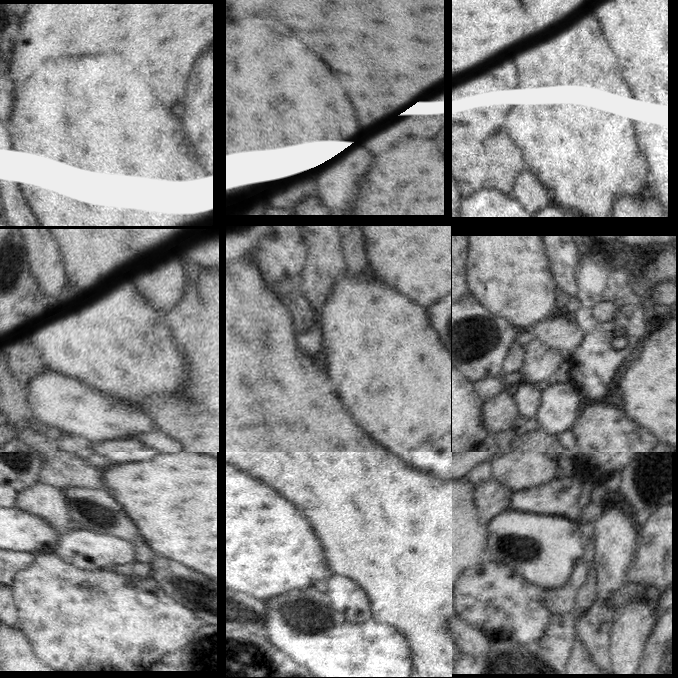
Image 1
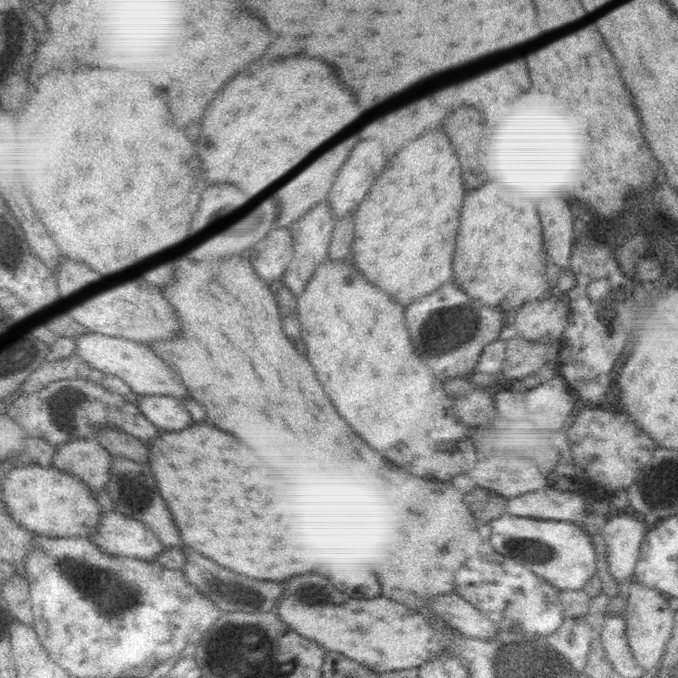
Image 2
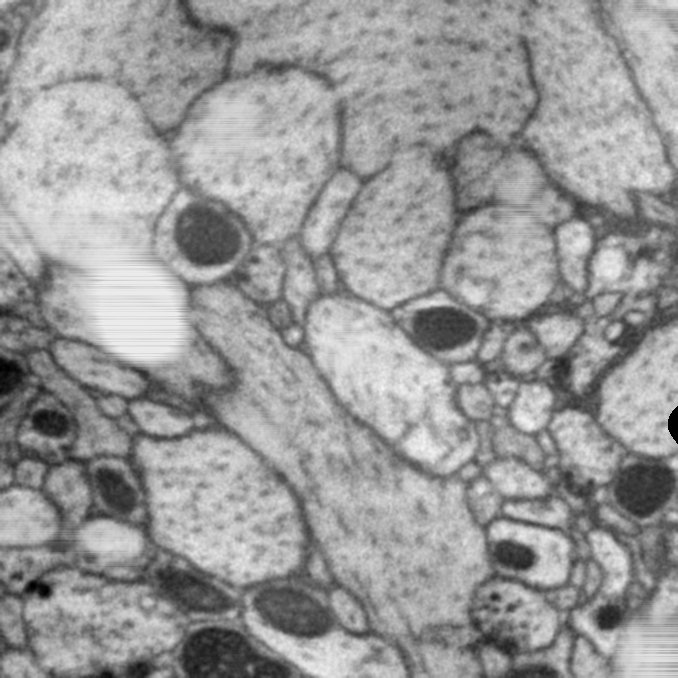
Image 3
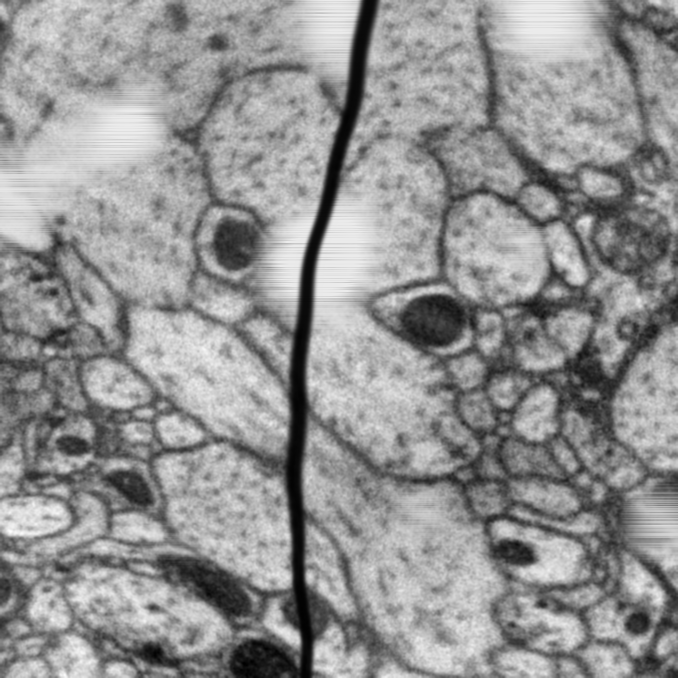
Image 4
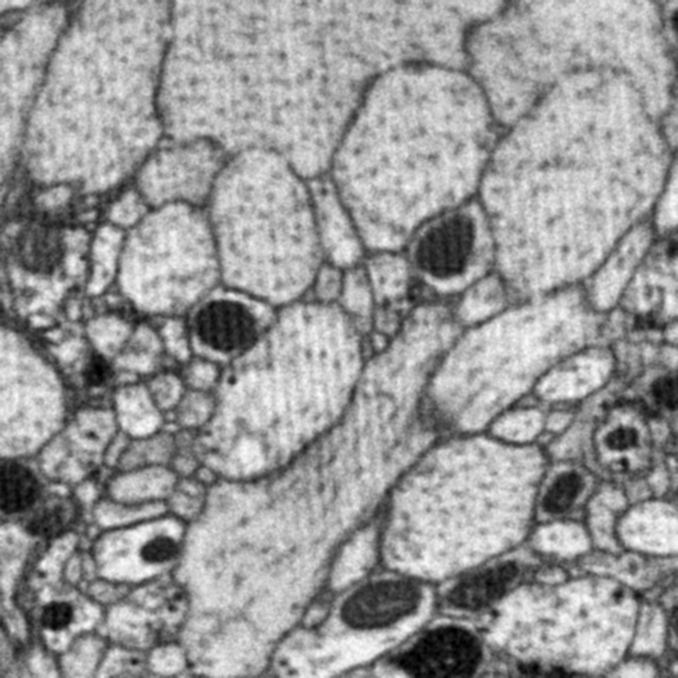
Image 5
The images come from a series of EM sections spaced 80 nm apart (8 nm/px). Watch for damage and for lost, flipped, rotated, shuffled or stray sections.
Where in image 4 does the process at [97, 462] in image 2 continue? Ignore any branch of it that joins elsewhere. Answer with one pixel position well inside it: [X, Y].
[91, 515]

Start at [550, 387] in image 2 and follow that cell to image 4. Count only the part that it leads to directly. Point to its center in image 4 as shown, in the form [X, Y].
[535, 421]

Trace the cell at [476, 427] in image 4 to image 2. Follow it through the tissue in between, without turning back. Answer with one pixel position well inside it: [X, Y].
[476, 410]

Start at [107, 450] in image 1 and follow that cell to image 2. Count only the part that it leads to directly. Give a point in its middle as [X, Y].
[167, 413]

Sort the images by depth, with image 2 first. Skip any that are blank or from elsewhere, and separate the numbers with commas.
2, 1, 3, 5, 4

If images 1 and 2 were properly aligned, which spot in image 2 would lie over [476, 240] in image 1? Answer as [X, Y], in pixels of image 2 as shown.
[468, 219]

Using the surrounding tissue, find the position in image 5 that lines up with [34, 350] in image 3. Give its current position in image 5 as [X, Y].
[623, 362]

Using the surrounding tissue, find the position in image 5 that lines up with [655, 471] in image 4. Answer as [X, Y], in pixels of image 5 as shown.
[33, 463]

